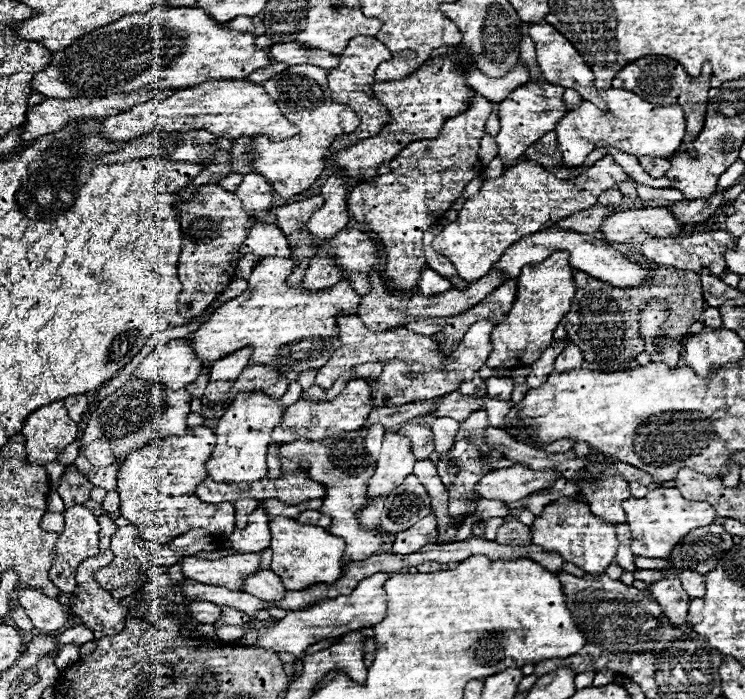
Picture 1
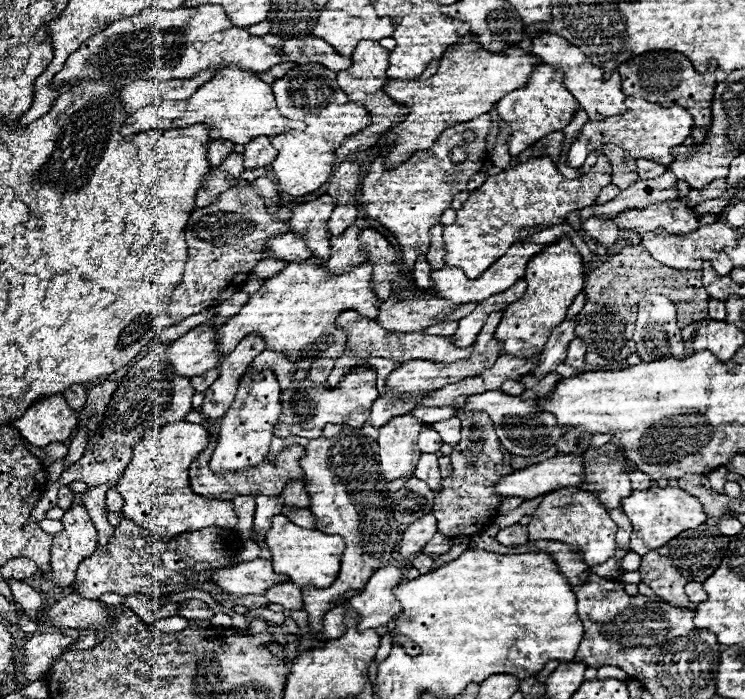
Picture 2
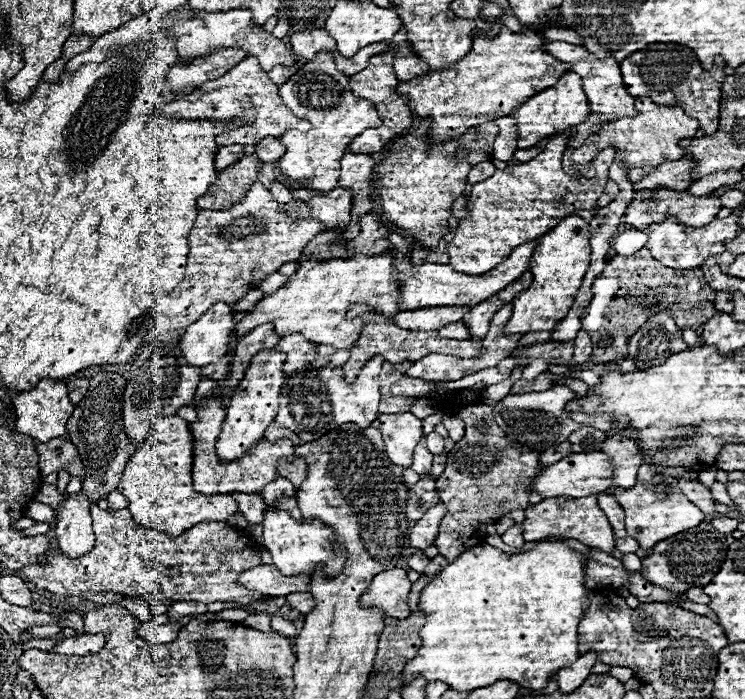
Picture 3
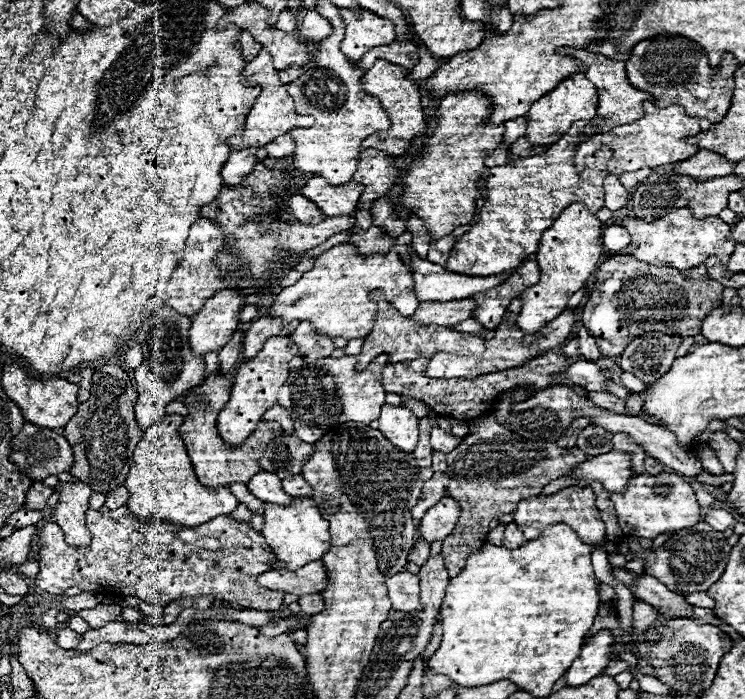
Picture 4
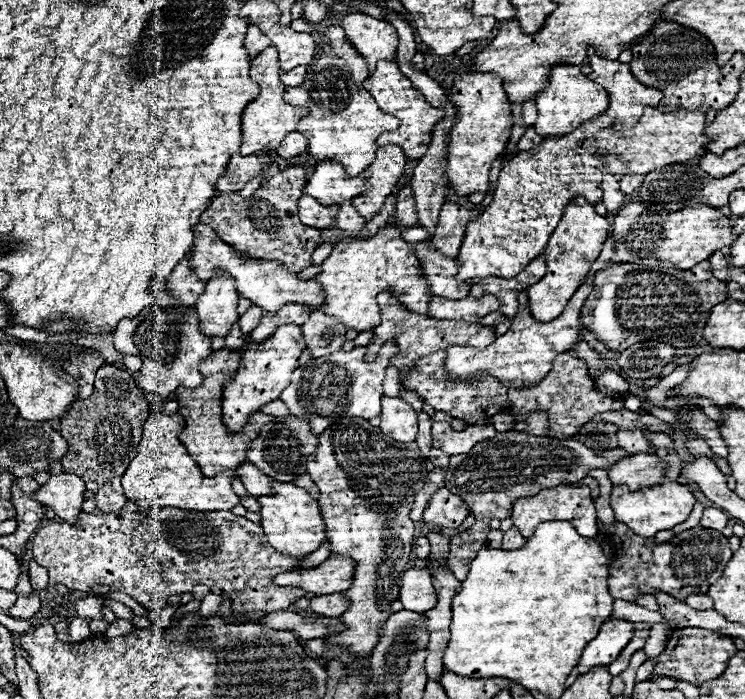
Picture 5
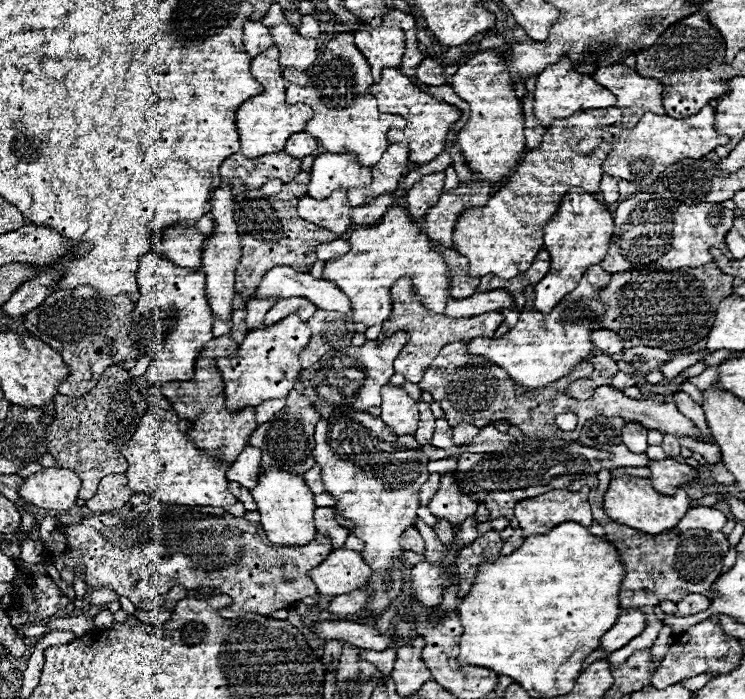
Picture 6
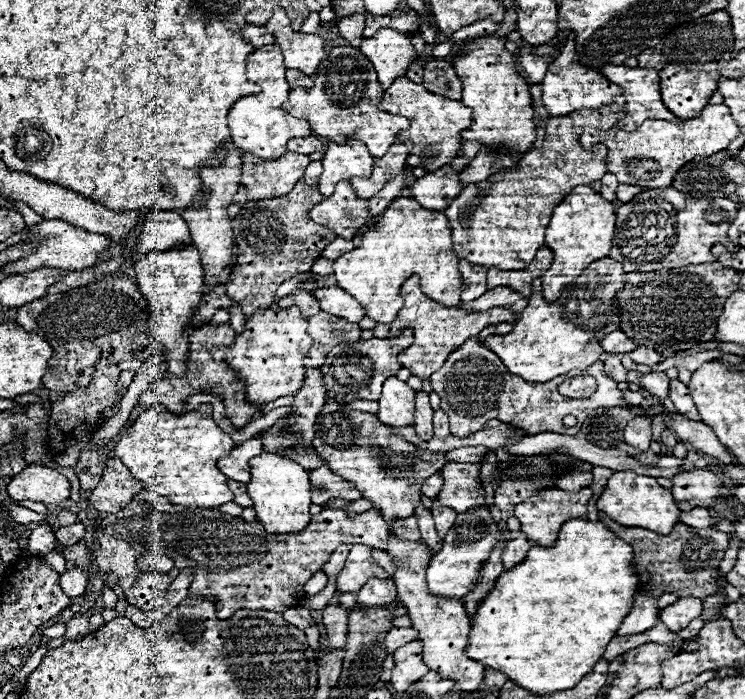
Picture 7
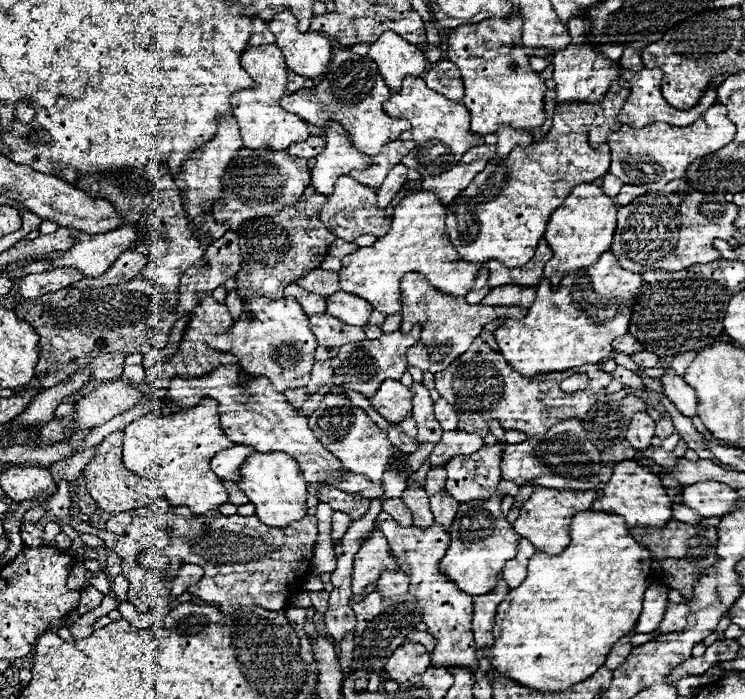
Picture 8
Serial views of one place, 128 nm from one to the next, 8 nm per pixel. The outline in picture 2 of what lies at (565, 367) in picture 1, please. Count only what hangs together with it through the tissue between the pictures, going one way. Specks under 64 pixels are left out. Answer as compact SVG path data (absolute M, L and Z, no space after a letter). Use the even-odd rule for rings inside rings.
M574 338L574 340L570 342L570 346L568 346L568 356L566 356L564 364L574 366L574 368L582 368L582 366L584 366L584 354L586 354L584 340Z

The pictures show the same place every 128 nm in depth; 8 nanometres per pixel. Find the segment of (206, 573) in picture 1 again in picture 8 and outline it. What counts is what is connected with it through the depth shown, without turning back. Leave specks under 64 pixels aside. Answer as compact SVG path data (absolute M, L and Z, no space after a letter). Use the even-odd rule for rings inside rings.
M378 530L364 542L364 546L354 556L354 574L352 574L352 592L364 594L364 588L380 578L384 570L394 570L398 566L396 558L390 554L388 540Z

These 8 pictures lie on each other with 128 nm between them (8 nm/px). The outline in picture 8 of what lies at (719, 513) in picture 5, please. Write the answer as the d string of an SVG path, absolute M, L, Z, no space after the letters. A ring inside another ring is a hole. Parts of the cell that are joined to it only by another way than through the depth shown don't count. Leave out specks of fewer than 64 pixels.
M680 500L680 502L672 502L672 514L674 514L674 518L680 520L680 522L700 524L700 516L698 516L692 508L688 508L682 500Z

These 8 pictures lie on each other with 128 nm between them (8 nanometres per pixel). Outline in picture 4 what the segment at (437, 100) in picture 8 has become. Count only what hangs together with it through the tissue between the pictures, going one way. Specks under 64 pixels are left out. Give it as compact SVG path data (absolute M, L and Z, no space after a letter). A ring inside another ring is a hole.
M376 60L372 70L368 70L362 76L362 80L360 80L362 88L380 100L380 104L384 106L386 114L392 120L390 130L376 132L376 134L368 136L362 142L362 148L376 146L378 150L386 150L386 152L392 152L394 156L402 156L402 154L410 154L412 152L412 140L426 132L426 114L424 114L424 108L420 102L420 84L418 84L418 80L410 80L408 74L410 72L406 68L400 68L396 64L384 62L384 60Z

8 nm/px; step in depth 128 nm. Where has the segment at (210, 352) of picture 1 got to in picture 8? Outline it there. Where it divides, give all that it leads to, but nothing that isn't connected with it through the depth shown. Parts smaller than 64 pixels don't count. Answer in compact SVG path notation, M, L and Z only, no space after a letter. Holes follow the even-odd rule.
M416 192L400 200L394 208L392 228L386 236L378 238L370 248L358 248L356 252L342 258L340 268L340 288L348 294L356 294L368 300L374 310L384 314L396 314L402 310L402 290L400 278L406 272L422 272L428 282L452 296L464 296L476 284L476 274L482 264L464 262L446 234L446 206L436 198L436 194Z

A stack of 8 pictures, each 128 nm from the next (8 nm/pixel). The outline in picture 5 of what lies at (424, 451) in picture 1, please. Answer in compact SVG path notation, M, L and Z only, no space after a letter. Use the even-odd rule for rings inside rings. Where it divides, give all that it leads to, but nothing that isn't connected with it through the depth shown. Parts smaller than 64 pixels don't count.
M434 422L432 424L434 448L442 450L448 456L466 454L478 442L484 442L484 440L494 438L494 436L496 436L496 430L492 424L468 425L464 432L452 430L450 424L446 424L446 422Z

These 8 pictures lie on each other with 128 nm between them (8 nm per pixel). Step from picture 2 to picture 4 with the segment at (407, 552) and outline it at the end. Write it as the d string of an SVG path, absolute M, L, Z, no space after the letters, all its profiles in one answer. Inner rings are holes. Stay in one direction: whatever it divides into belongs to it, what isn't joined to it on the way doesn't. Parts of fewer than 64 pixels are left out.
M444 496L420 520L420 534L426 542L444 540L444 536L448 536L454 530L458 518L460 518L460 504L454 498Z

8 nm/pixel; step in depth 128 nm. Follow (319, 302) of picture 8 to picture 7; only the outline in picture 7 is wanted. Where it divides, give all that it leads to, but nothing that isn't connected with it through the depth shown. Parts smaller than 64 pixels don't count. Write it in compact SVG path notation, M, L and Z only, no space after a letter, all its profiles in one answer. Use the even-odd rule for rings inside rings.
M294 290L292 294L284 296L278 300L280 308L288 308L288 306L300 306L302 308L302 316L314 316L320 312L320 306L316 306L316 298L312 298L312 294L308 294L306 290Z

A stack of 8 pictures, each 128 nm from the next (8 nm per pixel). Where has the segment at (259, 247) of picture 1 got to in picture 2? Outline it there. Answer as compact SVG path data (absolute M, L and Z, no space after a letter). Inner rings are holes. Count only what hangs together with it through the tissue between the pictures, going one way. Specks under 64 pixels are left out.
M292 232L272 238L268 244L268 254L280 260L286 260L286 262L306 262L308 258L312 258L306 238L296 236Z

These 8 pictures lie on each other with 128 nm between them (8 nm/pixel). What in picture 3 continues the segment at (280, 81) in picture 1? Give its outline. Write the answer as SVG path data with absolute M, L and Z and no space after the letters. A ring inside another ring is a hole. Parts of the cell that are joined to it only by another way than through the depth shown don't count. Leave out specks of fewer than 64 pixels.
M328 52L316 54L308 64L304 64L286 84L280 86L280 96L288 110L298 114L298 118L310 120L310 132L286 132L280 136L280 142L286 146L284 158L280 158L280 170L302 182L308 188L318 191L330 191L338 188L340 180L340 158L350 142L362 134L366 128L380 126L380 116L372 102L356 98L348 90L348 76L340 74L334 64L334 56Z

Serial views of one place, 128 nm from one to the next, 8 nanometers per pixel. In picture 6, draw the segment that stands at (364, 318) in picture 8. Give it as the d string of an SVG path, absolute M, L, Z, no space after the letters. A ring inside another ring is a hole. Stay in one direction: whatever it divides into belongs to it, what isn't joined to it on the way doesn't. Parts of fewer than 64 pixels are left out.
M276 266L272 268L260 282L256 298L294 298L302 296L314 302L320 310L332 310L332 312L350 312L352 306L348 306L348 300L332 282L324 278L312 278L312 274L300 274L290 266Z

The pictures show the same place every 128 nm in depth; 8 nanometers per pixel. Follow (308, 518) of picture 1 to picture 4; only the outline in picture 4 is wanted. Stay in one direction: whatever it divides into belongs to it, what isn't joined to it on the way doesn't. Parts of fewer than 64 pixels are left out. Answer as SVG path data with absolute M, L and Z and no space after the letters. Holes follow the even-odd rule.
M264 470L248 480L248 490L256 498L270 502L270 504L290 504L292 502L292 496L282 490L280 478L276 474L270 474Z

